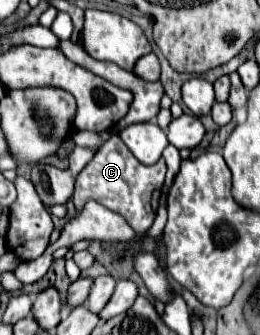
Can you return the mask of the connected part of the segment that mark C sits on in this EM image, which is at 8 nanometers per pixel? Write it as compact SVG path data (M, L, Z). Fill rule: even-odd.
M110 134L110 138L102 144L102 148L98 148L94 158L86 164L82 174L78 174L76 190L74 190L74 198L72 198L72 202L76 206L76 212L80 212L86 202L96 200L104 208L120 214L132 226L132 230L136 232L136 240L128 240L128 242L98 240L102 250L108 252L112 256L112 260L122 260L126 250L134 242L140 242L146 236L148 228L152 226L152 222L156 218L160 190L162 190L162 184L164 184L164 174L166 174L164 160L158 160L152 166L144 166L144 164L136 162L136 158L124 146L124 142L120 140L118 134Z

